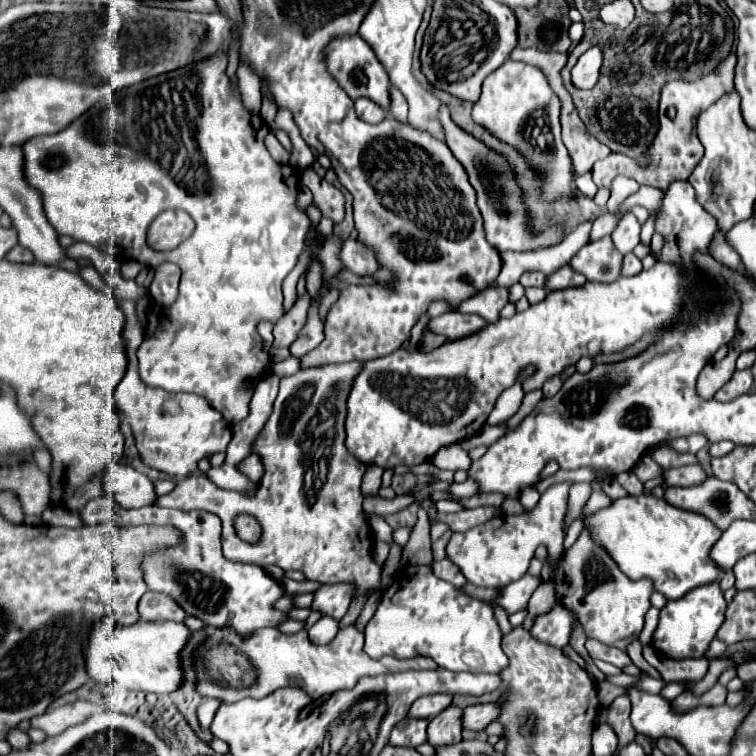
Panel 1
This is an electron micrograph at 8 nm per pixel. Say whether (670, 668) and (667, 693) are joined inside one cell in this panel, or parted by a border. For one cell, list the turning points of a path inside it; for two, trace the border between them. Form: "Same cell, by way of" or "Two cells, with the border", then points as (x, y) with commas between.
Two cells, with the border (666, 683), (688, 683)

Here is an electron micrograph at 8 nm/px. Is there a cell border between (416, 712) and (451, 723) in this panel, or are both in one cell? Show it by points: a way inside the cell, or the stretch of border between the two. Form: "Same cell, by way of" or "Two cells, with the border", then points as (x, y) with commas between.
Two cells, with the border (429, 720), (433, 719), (433, 717), (436, 717), (437, 715), (440, 715), (445, 709), (447, 709), (447, 707), (452, 706)

